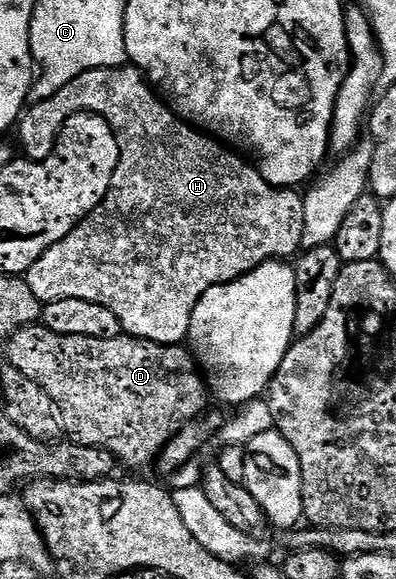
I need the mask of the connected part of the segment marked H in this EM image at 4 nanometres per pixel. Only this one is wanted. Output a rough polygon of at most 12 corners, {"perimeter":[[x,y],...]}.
{"perimeter":[[133,65],[31,102],[21,154],[97,111],[100,205],[26,272],[43,305],[178,345],[208,289],[299,254],[303,196]]}

